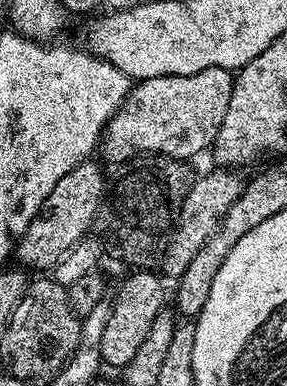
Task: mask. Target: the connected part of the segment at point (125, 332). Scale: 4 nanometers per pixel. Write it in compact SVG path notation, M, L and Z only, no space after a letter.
M151 269L132 270L130 272L132 275L120 285L115 299L110 300L109 321L105 324L105 333L101 333L101 357L108 368L111 366L123 369L129 365L136 356L137 349L144 344L153 321L165 309L165 303L163 303L164 280L158 274L155 276L153 272L154 270Z

